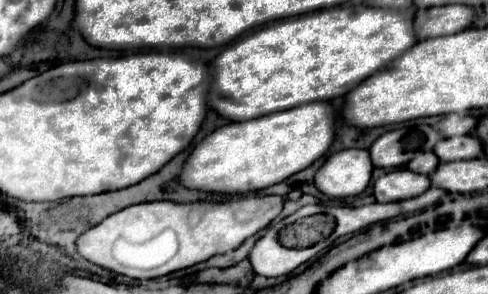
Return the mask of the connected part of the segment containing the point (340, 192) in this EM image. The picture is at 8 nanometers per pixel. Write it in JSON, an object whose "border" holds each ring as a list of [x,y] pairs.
{"border":[[[342,150],[332,154],[316,172],[316,186],[328,198],[348,198],[364,192],[372,178],[374,164],[368,150]]]}

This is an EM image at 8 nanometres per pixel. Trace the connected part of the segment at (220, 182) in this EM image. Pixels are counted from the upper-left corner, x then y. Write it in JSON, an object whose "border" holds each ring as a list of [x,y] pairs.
{"border":[[[320,100],[254,120],[230,122],[196,144],[184,164],[180,182],[188,188],[222,194],[246,194],[278,184],[330,150],[336,140],[334,114],[338,116],[338,108],[332,102]]]}

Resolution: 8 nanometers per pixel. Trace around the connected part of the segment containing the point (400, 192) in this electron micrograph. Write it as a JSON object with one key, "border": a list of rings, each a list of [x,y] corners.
{"border":[[[396,168],[374,182],[374,196],[378,202],[398,202],[404,198],[416,198],[428,188],[432,188],[430,176],[408,168]]]}

